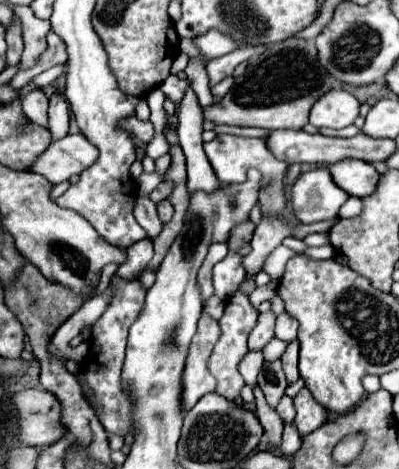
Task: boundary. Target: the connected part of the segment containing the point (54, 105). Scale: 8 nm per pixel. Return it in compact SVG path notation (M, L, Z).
M55 93L49 99L49 125L47 129L51 131L51 141L63 139L69 129L69 105L63 95Z

